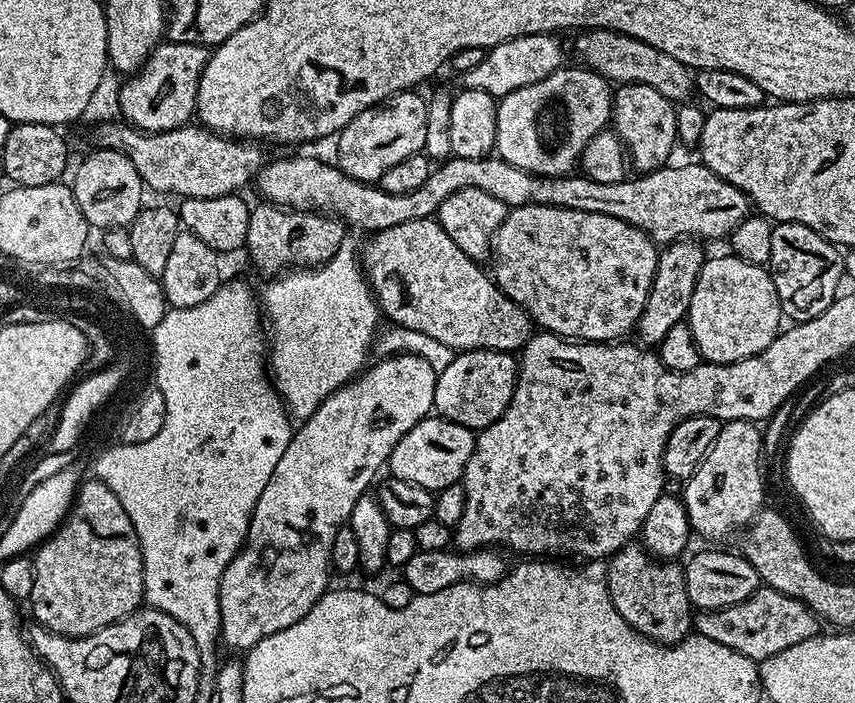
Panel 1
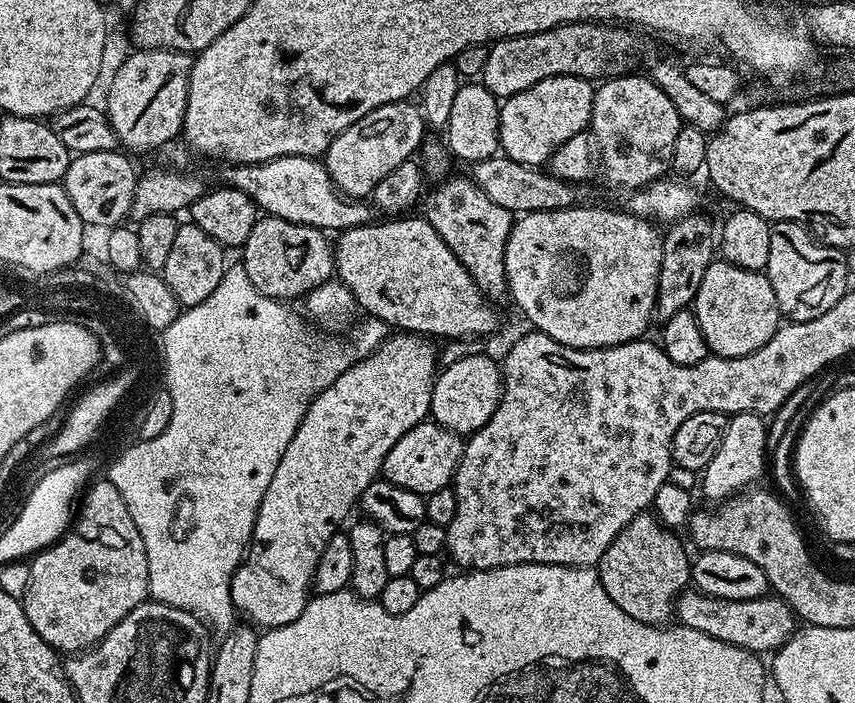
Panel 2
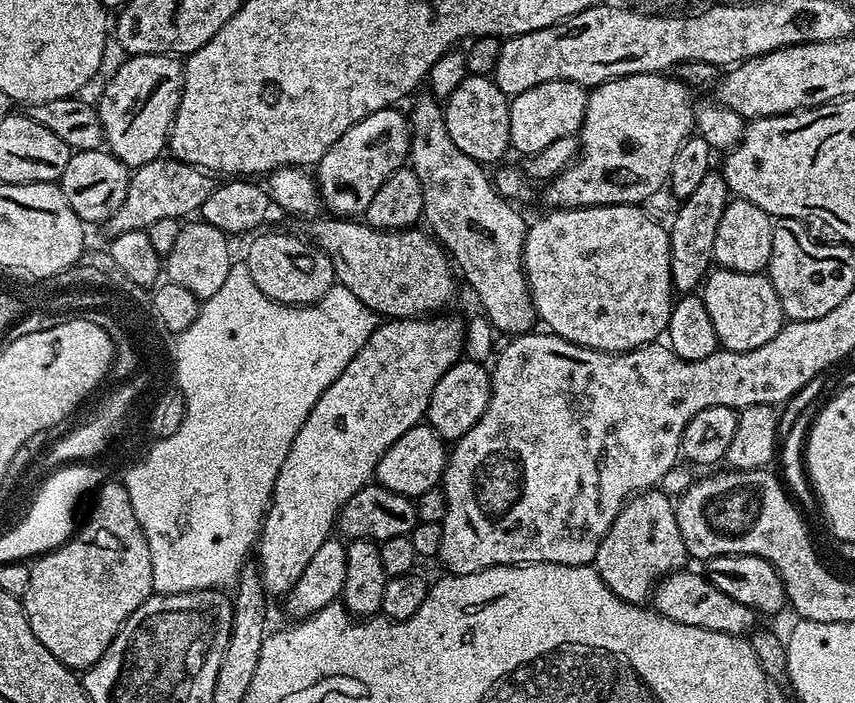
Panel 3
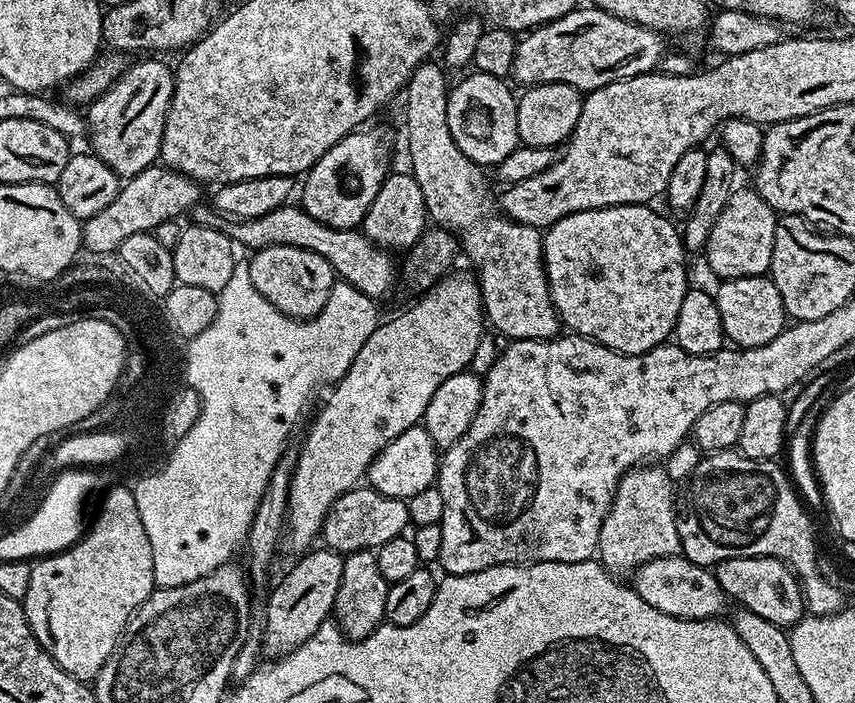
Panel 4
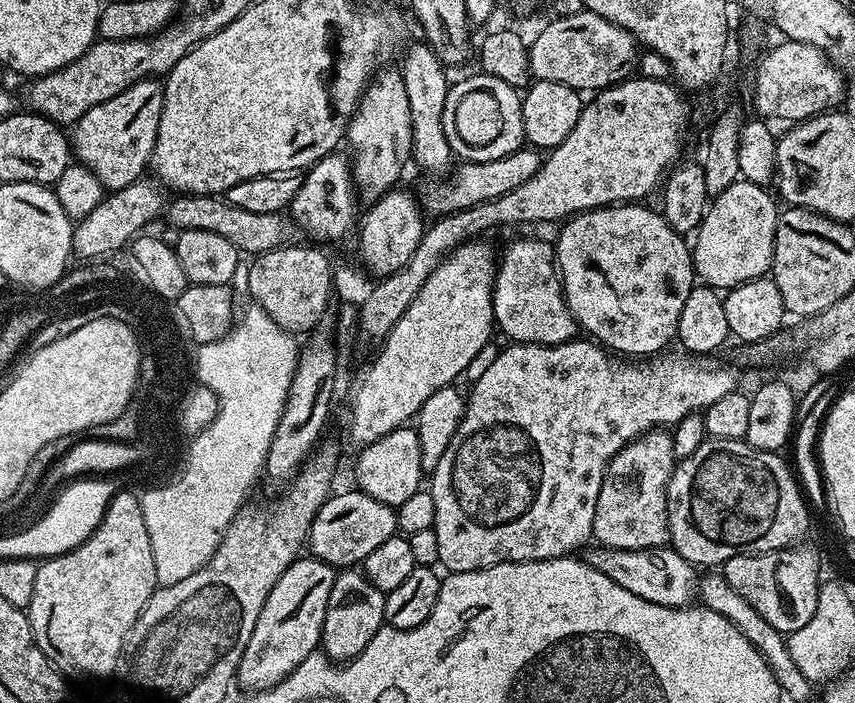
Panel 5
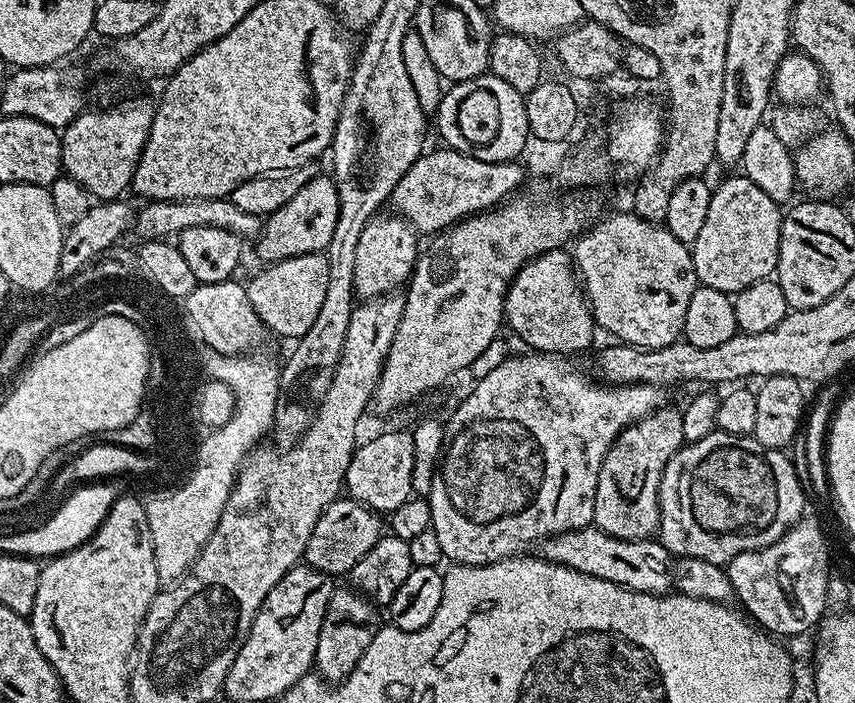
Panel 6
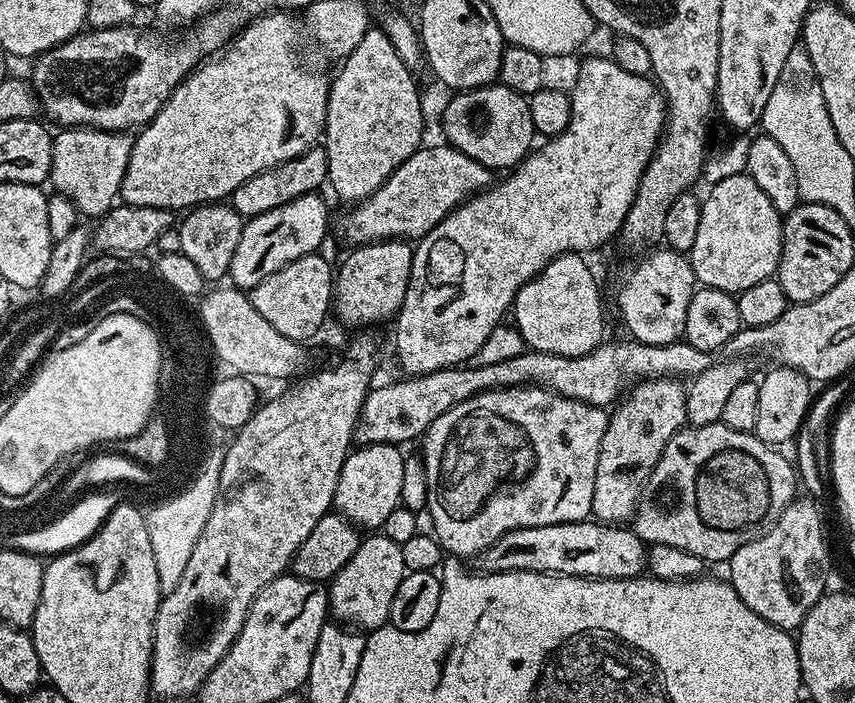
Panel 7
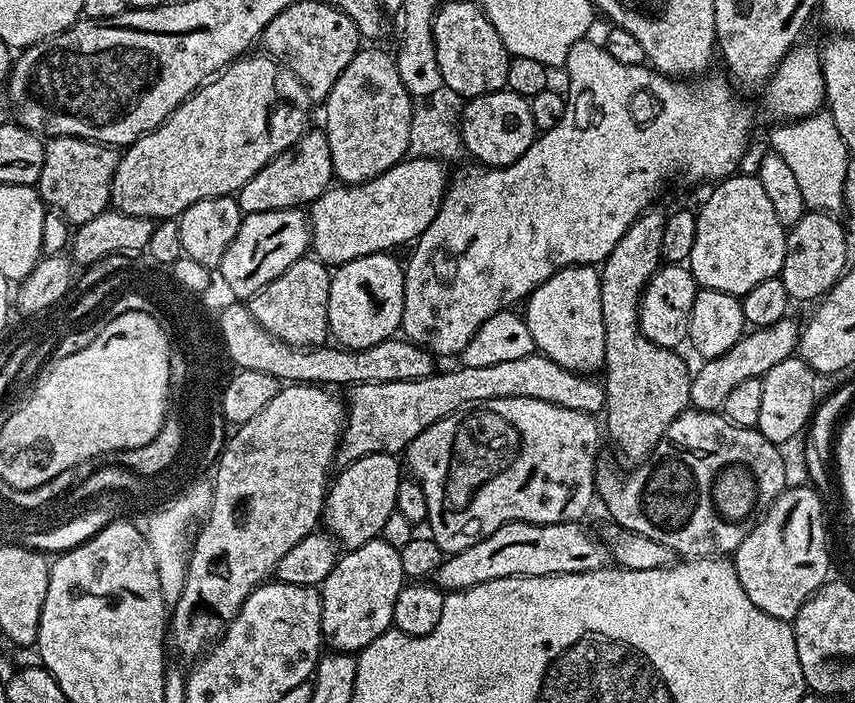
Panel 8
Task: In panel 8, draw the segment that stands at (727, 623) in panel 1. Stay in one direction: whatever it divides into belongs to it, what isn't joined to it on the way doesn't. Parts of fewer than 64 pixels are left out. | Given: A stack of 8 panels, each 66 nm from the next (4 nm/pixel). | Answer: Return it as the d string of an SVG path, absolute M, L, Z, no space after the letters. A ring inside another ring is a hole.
M515 520L506 526L498 526L494 534L474 542L474 546L466 546L466 550L445 555L442 566L438 566L434 577L435 583L445 593L466 590L470 586L478 586L482 582L494 582L498 578L511 576L553 576L554 574L574 574L589 572L605 567L609 563L608 545L599 535L591 536L580 522L566 524L528 524L525 520Z

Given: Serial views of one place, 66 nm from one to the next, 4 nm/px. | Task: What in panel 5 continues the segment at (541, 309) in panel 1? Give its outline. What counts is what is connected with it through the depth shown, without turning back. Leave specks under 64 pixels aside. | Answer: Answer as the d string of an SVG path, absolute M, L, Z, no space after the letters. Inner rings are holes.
M629 202L615 206L605 206L594 208L591 212L579 213L563 225L560 237L554 240L554 255L556 266L560 273L560 282L564 286L564 300L568 303L568 309L581 329L584 328L593 341L599 342L605 349L616 354L623 354L628 358L652 358L663 353L668 343L676 340L678 330L678 318L682 314L682 305L686 302L686 297L690 295L690 290L694 287L694 269L692 267L692 253L690 244L681 233L676 232L665 222L663 215L652 208L643 208L645 205L640 202Z

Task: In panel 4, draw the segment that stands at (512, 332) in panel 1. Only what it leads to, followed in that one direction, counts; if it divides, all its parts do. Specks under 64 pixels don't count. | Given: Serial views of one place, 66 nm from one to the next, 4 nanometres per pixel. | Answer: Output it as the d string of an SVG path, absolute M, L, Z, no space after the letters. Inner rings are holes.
M295 203L283 204L278 210L270 210L270 214L262 214L262 218L246 218L234 220L223 216L215 207L196 204L190 212L193 224L210 226L219 232L225 232L232 239L233 244L241 249L255 250L269 248L270 246L298 246L302 250L310 250L314 254L322 254L326 262L330 262L333 272L339 279L351 284L362 294L373 298L381 298L392 288L392 279L398 276L397 265L392 265L392 260L387 251L378 247L373 240L366 238L363 231L354 228L331 228L318 218L310 218L303 208Z

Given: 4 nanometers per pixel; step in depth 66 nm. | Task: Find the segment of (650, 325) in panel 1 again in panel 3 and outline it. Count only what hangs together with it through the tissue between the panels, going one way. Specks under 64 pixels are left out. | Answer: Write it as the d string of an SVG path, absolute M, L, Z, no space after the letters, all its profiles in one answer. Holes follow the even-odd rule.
M710 170L706 178L694 189L690 198L679 201L676 212L668 228L670 238L670 278L673 289L680 294L692 294L703 285L713 267L712 247L714 234L718 234L718 222L722 222L722 210L726 210L730 199L728 184L719 171Z

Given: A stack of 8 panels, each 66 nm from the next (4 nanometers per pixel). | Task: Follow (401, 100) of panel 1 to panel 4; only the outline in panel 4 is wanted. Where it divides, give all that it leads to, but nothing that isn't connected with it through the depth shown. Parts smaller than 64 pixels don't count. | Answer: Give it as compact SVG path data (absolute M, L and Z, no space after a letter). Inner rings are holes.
M372 126L361 127L349 136L343 136L338 143L330 146L330 150L326 150L326 154L322 154L322 158L318 158L313 168L308 169L303 177L304 189L300 192L298 204L306 214L310 214L310 218L318 218L318 222L331 228L359 229L363 225L366 210L370 210L370 202L374 202L374 194L378 194L382 182L390 175L388 163L392 160L391 138L380 128L368 127Z

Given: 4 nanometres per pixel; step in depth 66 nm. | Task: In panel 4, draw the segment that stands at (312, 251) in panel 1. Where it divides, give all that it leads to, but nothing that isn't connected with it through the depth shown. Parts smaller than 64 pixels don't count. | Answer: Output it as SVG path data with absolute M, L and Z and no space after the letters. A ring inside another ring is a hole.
M270 246L255 249L251 253L248 265L250 266L250 282L254 282L258 294L262 294L262 298L266 298L266 302L270 302L270 306L282 310L282 314L293 316L296 320L309 320L311 316L317 316L322 310L322 306L326 306L326 298L330 298L330 290L338 279L330 262L326 262L326 258L322 258L322 254L314 254L310 250L302 250L298 246Z

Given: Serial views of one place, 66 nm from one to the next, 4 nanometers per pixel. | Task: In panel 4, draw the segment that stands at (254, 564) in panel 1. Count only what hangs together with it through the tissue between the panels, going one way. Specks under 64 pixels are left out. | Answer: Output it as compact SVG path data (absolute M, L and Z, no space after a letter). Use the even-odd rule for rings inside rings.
M453 271L447 276L441 276L433 288L428 289L419 297L420 300L413 306L409 312L400 312L393 320L377 323L374 334L370 334L370 338L366 338L366 342L362 342L362 350L358 350L358 354L350 362L350 370L346 370L346 374L342 379L336 381L332 392L328 396L328 401L320 408L320 413L316 416L316 421L308 428L308 437L304 440L304 445L298 448L296 452L296 468L292 472L292 481L290 482L290 492L288 494L288 511L286 513L286 540L288 536L288 544L296 551L296 554L303 554L313 547L312 539L321 535L324 527L324 519L330 510L330 506L344 492L357 487L365 479L372 460L378 453L385 448L394 438L398 438L398 434L402 434L406 430L417 427L423 421L426 406L430 406L430 398L434 398L434 390L438 390L438 386L442 386L442 382L446 382L446 378L450 378L454 374L465 371L471 365L474 358L474 352L478 349L481 337L486 332L486 317L484 315L484 303L480 297L480 286L475 275L463 276L462 273Z

